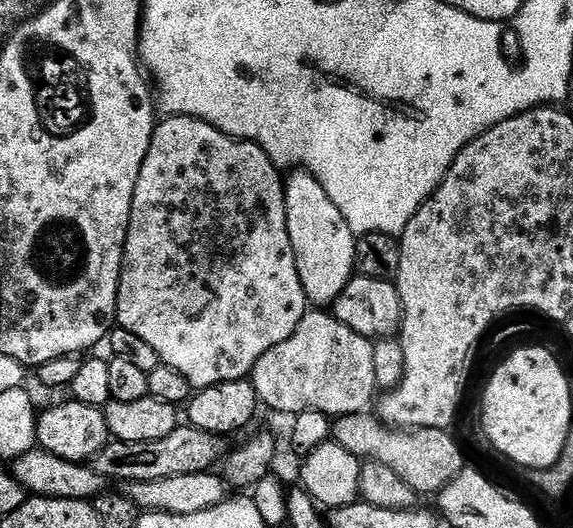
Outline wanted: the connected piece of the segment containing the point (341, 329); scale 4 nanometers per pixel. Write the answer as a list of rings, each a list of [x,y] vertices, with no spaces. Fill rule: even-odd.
[[[307,311],[300,319],[296,331],[284,343],[276,343],[264,355],[260,355],[260,363],[256,363],[252,380],[259,402],[278,413],[297,415],[308,411],[320,411],[331,419],[337,419],[349,413],[361,413],[366,405],[376,397],[376,371],[372,367],[371,338],[356,335],[344,323],[340,323],[326,311]]]

